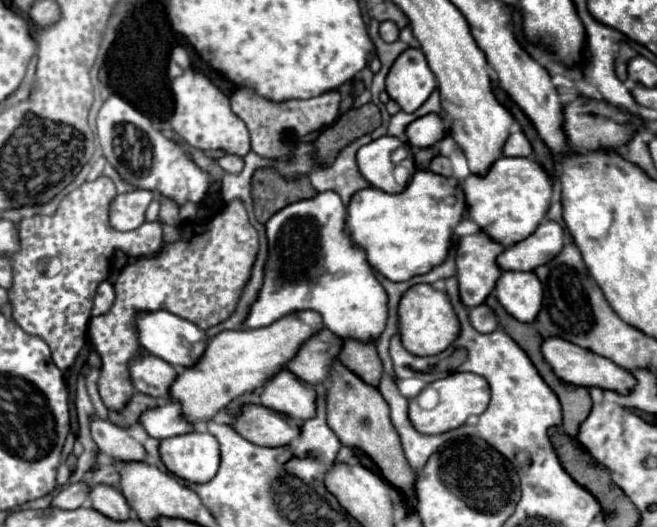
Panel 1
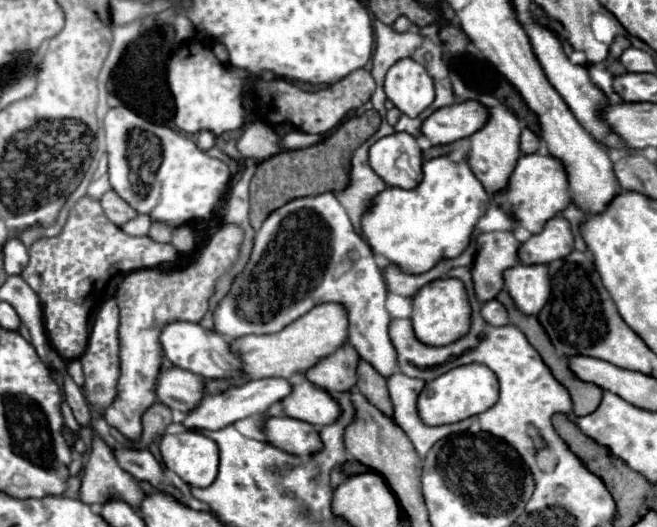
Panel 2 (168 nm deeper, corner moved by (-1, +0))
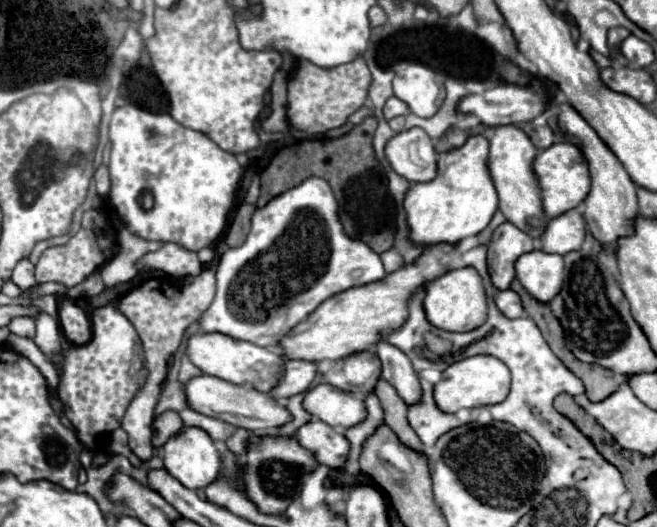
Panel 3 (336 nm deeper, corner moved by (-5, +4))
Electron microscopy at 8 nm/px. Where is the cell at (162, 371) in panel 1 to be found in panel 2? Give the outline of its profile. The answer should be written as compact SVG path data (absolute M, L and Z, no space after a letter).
M172 367L162 369L158 375L158 401L168 405L170 409L178 409L182 413L192 411L198 405L198 399L206 395L206 381L190 371Z

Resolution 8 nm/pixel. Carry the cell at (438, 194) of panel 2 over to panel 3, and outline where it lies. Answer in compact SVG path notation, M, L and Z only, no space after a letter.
M482 135L470 137L462 147L438 155L438 173L428 183L412 183L404 195L404 211L408 223L408 241L418 247L432 247L438 243L456 245L466 237L478 235L498 209L498 195L488 173L488 139Z

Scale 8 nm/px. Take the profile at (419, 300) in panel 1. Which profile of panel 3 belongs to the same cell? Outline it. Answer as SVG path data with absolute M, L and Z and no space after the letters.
M472 267L454 269L444 273L442 277L430 281L426 285L426 299L424 299L424 313L426 319L442 329L442 331L472 331L486 321L486 293L482 287L482 279Z

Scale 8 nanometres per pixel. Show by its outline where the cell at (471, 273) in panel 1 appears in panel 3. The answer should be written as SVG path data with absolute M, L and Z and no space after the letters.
M508 221L502 223L492 233L492 241L488 243L488 273L492 285L500 291L508 289L512 283L514 261L534 249L534 239L530 235Z

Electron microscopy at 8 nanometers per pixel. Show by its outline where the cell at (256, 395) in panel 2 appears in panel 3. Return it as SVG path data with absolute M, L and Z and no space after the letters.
M286 361L284 375L280 381L268 391L272 399L280 397L292 397L298 393L306 393L316 377L316 363L306 361Z

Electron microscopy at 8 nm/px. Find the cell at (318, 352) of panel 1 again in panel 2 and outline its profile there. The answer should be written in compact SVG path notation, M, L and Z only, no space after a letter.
M346 343L330 357L322 359L318 365L308 369L304 375L310 383L326 389L328 393L350 391L356 387L356 367L358 367L358 351Z

